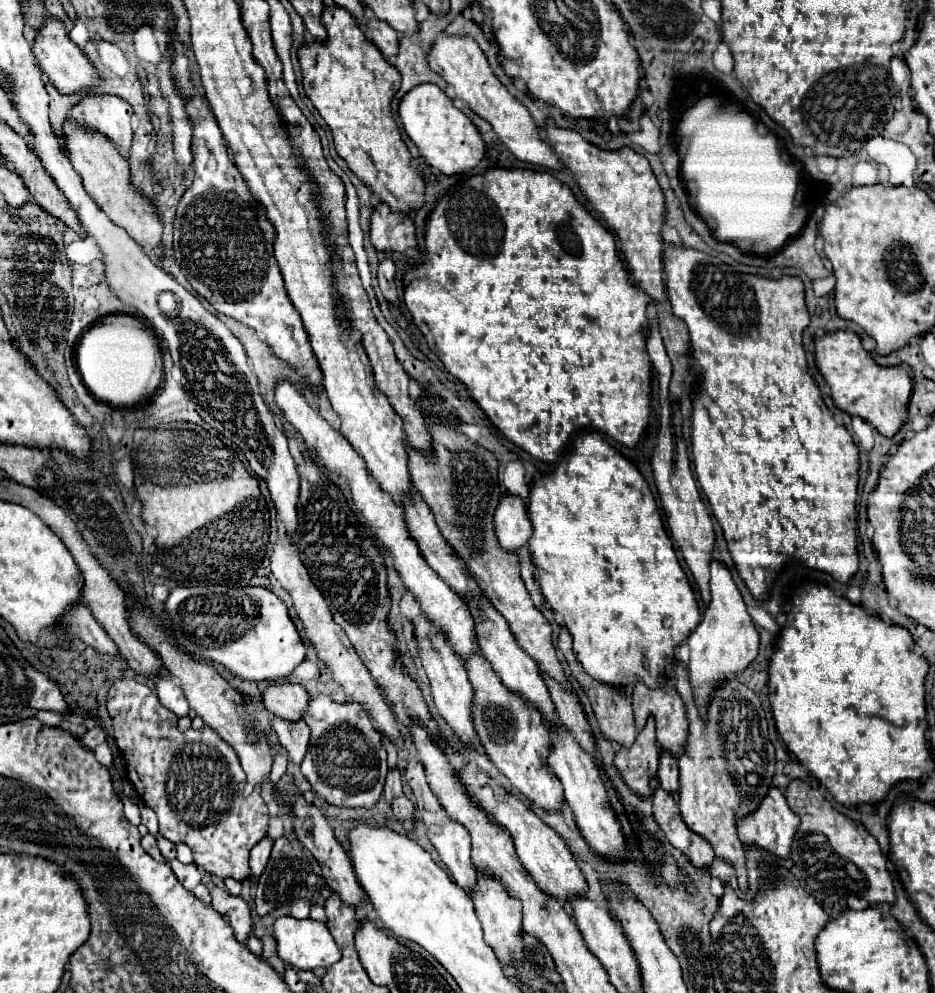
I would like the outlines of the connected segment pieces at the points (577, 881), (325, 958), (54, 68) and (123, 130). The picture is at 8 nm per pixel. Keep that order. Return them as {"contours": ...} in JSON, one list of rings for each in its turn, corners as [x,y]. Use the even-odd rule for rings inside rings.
{"contours":[[[[469,763],[467,767],[457,767],[457,779],[469,795],[471,803],[483,809],[491,817],[491,821],[495,821],[495,825],[509,831],[523,867],[533,875],[533,879],[539,883],[543,891],[567,903],[567,897],[571,893],[583,893],[587,889],[587,881],[579,869],[579,863],[573,859],[565,841],[549,825],[545,825],[523,801],[507,793],[501,783],[491,779],[475,763]]],[[[281,917],[281,919],[275,921],[273,935],[277,939],[279,957],[285,963],[293,965],[295,969],[313,971],[317,967],[331,967],[333,963],[337,963],[341,959],[341,949],[333,941],[325,923],[319,923],[319,921],[313,921],[313,919],[299,921],[299,919],[293,919],[293,917]]],[[[47,17],[45,27],[39,31],[39,35],[35,37],[33,43],[33,53],[37,57],[39,67],[49,75],[51,83],[65,95],[69,93],[87,93],[93,91],[99,85],[99,77],[97,77],[97,69],[95,65],[87,59],[87,55],[69,39],[67,27],[63,21],[59,19],[51,19]]],[[[87,95],[73,107],[71,117],[79,127],[105,135],[121,153],[131,149],[133,107],[121,97]]]]}

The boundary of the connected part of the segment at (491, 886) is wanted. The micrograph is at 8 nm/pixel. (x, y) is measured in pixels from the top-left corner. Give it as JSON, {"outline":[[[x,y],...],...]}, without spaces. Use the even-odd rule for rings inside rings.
{"outline":[[[479,877],[479,885],[471,889],[471,899],[475,905],[475,913],[483,925],[485,941],[495,949],[495,953],[507,963],[511,955],[523,959],[523,941],[521,941],[521,905],[507,895],[503,885],[493,877]]]}

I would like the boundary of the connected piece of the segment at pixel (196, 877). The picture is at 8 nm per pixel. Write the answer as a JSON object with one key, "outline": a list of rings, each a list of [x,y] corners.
{"outline":[[[177,859],[169,861],[169,865],[171,865],[175,877],[179,879],[179,883],[181,883],[185,889],[191,891],[191,889],[195,889],[195,885],[201,883],[201,873],[199,873],[199,869],[197,869],[195,865],[183,865],[183,863],[177,861]]]}

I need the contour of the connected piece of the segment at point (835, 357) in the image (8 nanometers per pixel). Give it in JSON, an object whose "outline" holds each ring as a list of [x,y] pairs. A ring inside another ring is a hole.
{"outline":[[[835,331],[835,333],[827,333],[823,337],[817,337],[815,339],[815,363],[817,363],[817,369],[823,375],[825,383],[831,387],[831,399],[837,409],[841,409],[849,415],[861,417],[863,421],[873,425],[885,437],[893,437],[903,427],[903,423],[907,421],[907,403],[909,403],[911,387],[913,387],[911,369],[907,365],[879,367],[873,361],[871,353],[867,353],[861,347],[861,339],[853,331]]]}

